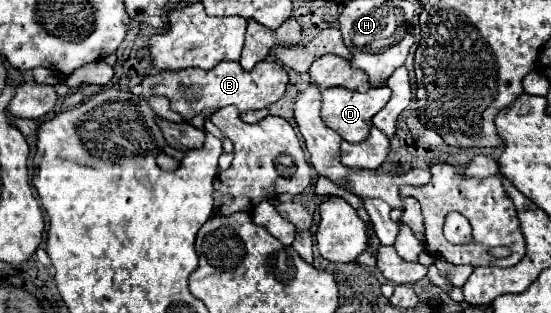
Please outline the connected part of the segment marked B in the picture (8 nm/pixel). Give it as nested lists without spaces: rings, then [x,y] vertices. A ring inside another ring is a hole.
[[[220,62],[212,70],[202,68],[186,68],[186,70],[162,70],[158,74],[148,74],[142,80],[144,96],[166,96],[170,100],[170,110],[178,112],[186,122],[190,122],[196,114],[206,108],[224,108],[236,106],[240,114],[250,110],[260,110],[276,100],[280,100],[286,92],[288,74],[278,62],[258,62],[250,72],[240,66],[240,62]]]

